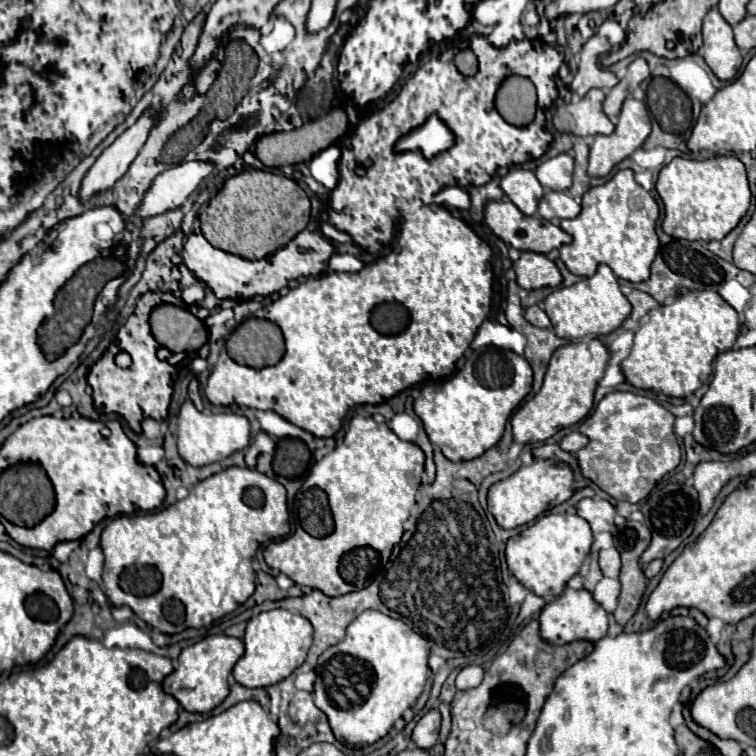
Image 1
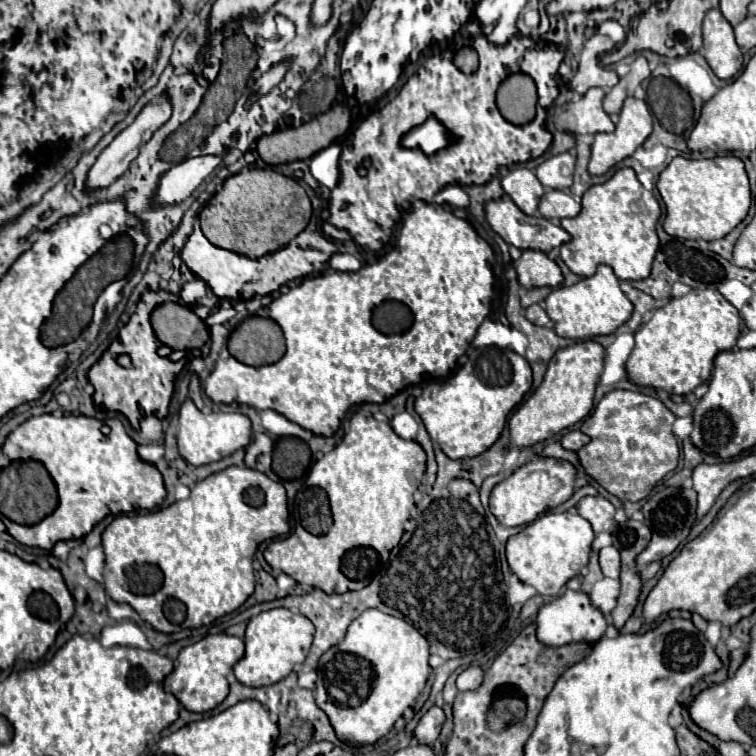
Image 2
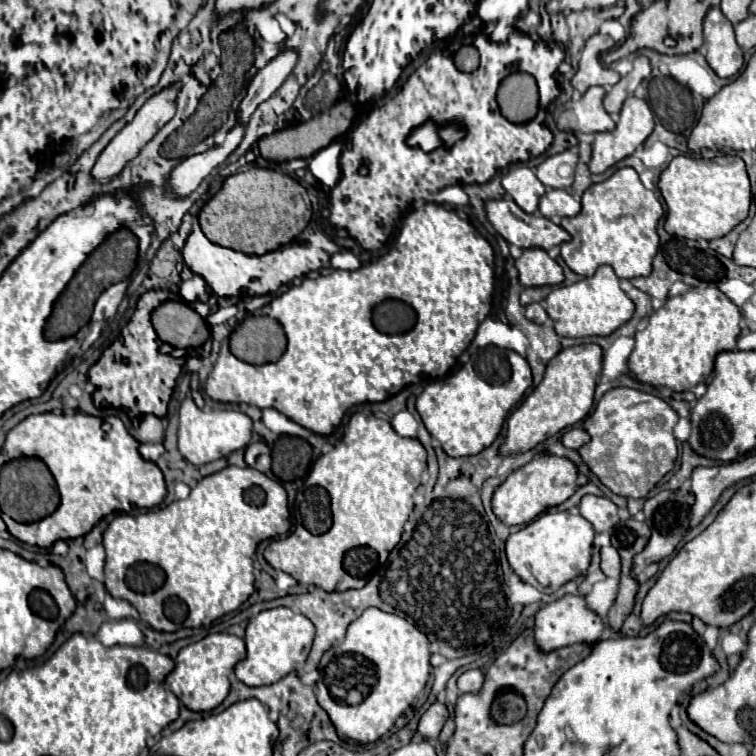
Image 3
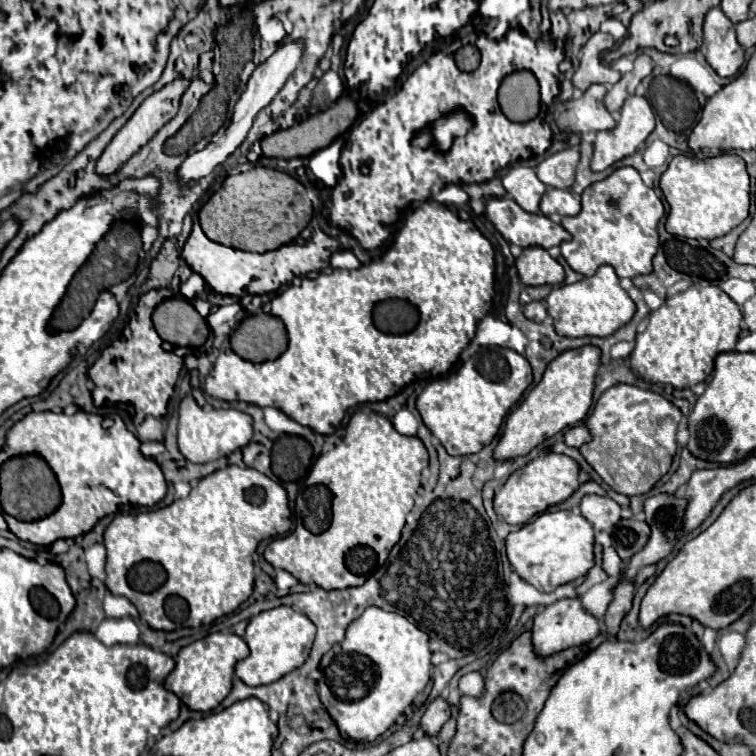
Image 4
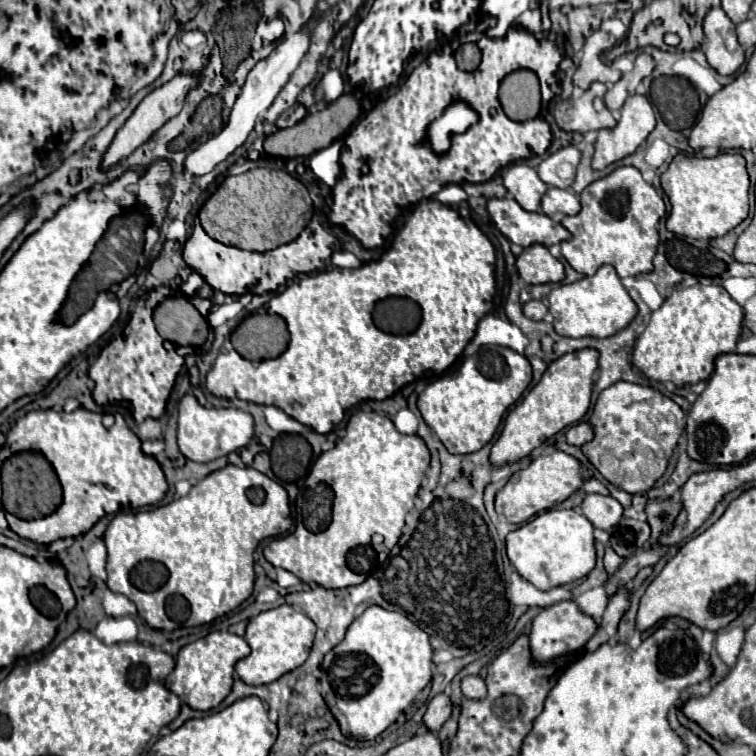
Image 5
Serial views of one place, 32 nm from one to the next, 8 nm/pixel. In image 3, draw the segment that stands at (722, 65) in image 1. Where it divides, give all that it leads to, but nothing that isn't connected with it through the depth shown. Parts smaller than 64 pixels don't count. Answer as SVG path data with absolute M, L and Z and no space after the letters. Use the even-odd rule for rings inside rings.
M712 8L704 18L706 62L720 78L732 78L744 64L744 52L734 40L734 26L720 8Z

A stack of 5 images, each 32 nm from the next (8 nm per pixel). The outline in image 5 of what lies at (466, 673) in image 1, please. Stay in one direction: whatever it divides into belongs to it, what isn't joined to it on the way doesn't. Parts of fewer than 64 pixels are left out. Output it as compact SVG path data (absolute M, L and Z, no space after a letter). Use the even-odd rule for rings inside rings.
M466 676L462 680L462 694L468 700L482 700L486 696L486 684L480 676Z

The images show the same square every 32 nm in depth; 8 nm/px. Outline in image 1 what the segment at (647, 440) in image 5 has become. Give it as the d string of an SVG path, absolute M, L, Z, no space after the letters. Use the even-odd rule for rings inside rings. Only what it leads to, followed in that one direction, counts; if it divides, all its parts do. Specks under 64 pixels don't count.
M620 390L606 394L578 426L578 432L590 438L590 442L576 452L582 474L618 502L644 500L656 482L680 464L680 446L672 424L674 414L648 396Z

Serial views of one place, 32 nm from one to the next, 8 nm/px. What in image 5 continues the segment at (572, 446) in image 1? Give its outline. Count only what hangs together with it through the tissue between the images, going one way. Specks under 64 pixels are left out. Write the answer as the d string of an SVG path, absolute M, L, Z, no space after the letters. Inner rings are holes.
M590 422L574 424L574 426L566 432L566 440L568 440L568 444L574 444L574 446L582 446L582 444L590 442L592 438L594 438L594 430L592 430Z

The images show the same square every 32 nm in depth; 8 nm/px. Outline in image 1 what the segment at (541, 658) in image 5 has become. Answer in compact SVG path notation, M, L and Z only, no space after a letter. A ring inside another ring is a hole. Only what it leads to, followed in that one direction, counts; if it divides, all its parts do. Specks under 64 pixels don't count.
M566 588L560 598L546 604L538 616L540 624L540 638L548 644L568 644L574 640L588 640L598 642L606 636L608 630L608 614L600 604L594 602L592 594L588 590L572 590Z

